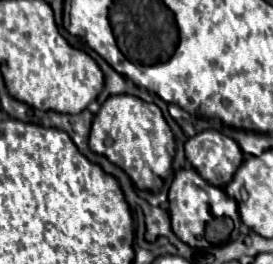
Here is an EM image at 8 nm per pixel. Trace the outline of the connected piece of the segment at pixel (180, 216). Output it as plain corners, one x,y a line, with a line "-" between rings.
182,168
182,170
176,172
174,182
170,186
170,192
168,192
168,202
170,202
168,210
170,210
170,220
172,220
174,234
192,248
208,248
208,242
204,240
204,226
206,226
206,222
213,218
231,218
234,224
234,230
230,235
231,240
235,240
240,235
239,228
242,221
237,202
221,188
207,184
192,168

